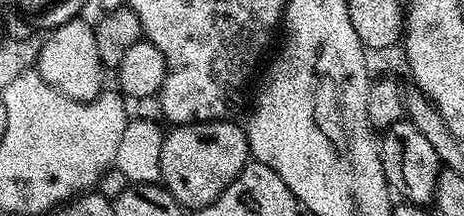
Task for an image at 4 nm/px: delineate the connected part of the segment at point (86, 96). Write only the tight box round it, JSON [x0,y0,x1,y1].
[37,16,105,101]

